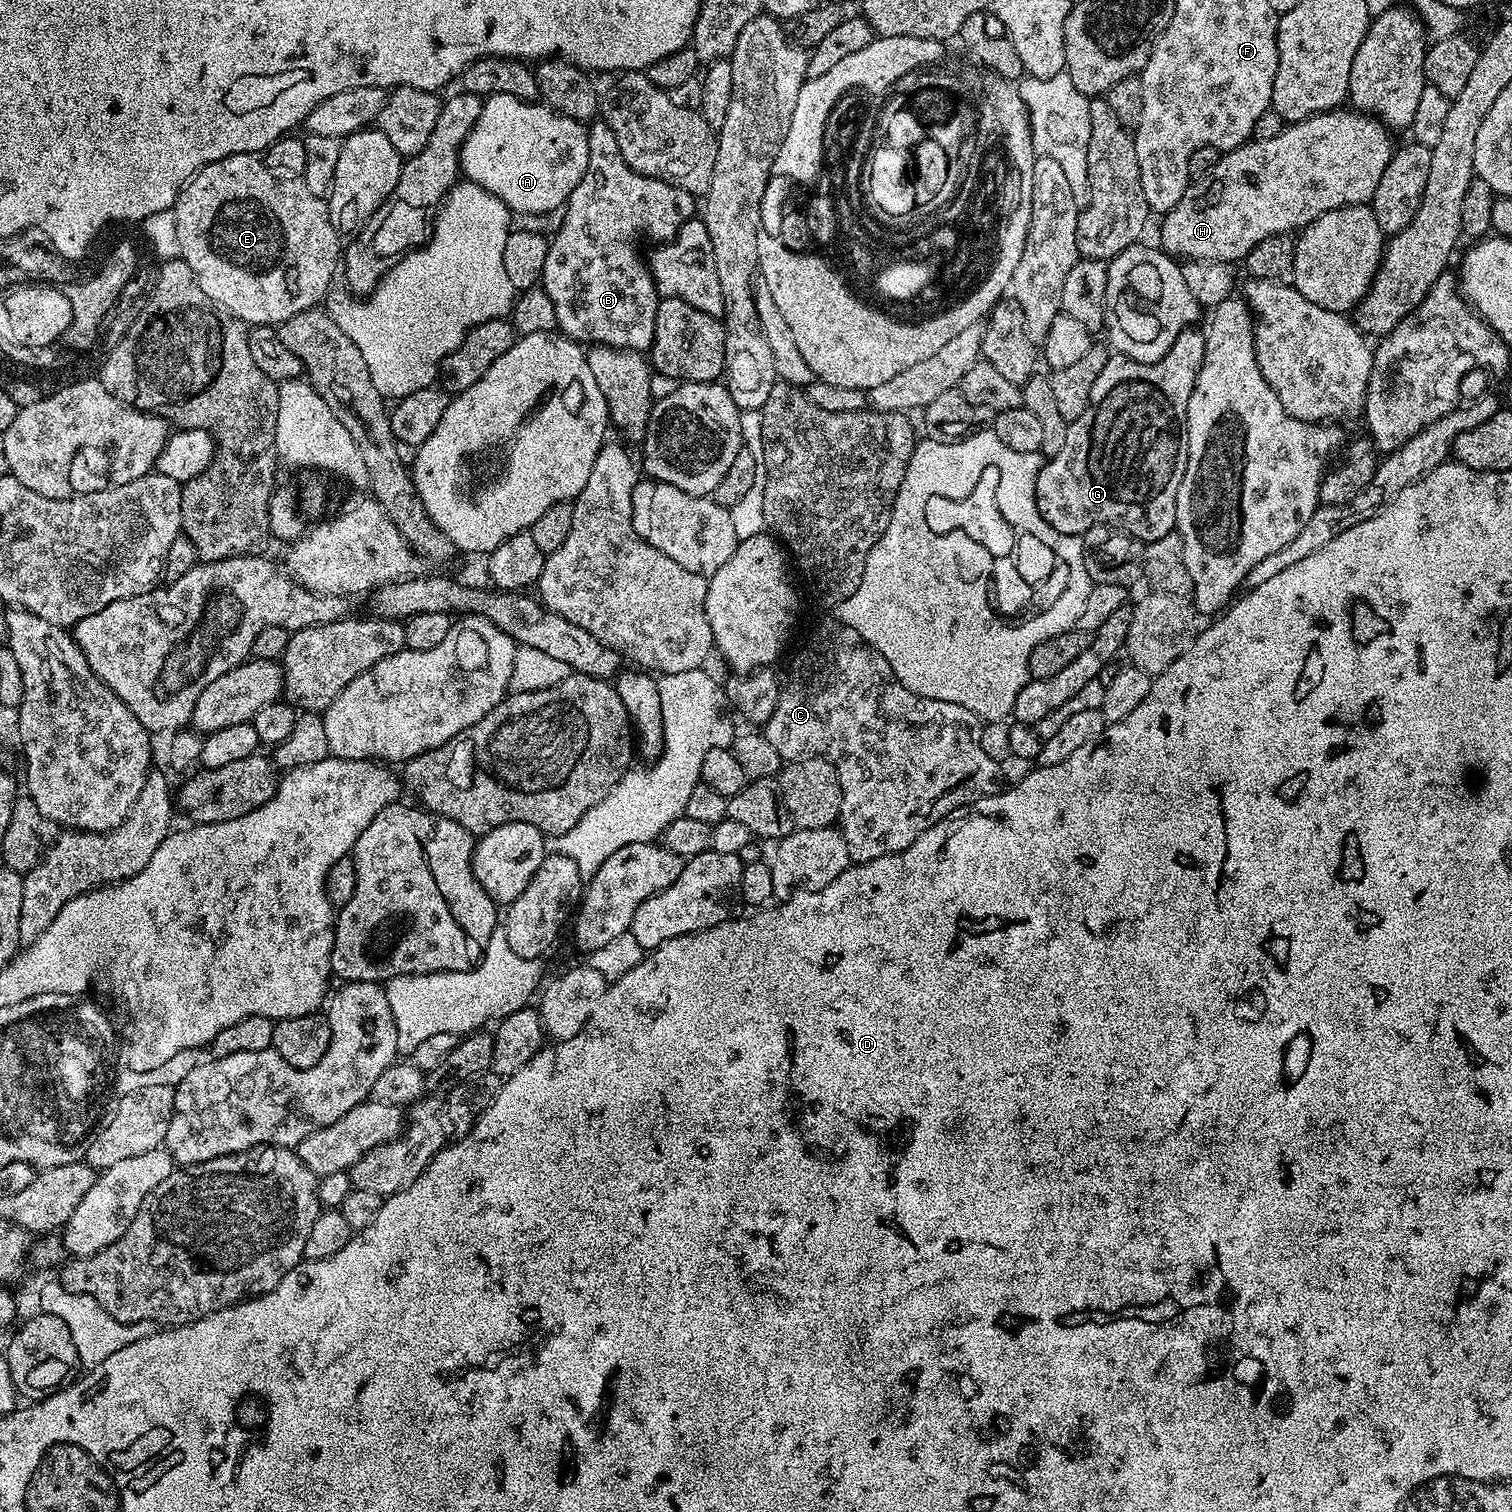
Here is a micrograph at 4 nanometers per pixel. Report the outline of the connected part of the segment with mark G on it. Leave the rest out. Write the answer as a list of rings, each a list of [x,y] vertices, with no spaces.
[[[1196,326],[1184,328],[1182,334],[1174,338],[1174,346],[1170,346],[1158,362],[1147,364],[1129,356],[1109,355],[1102,374],[1094,381],[1094,390],[1090,390],[1090,406],[1086,406],[1082,418],[1069,423],[1066,446],[1040,465],[1036,505],[1054,530],[1080,536],[1096,524],[1108,524],[1141,542],[1157,540],[1176,531],[1178,486],[1182,486],[1188,461],[1188,403],[1206,354],[1204,332],[1198,329]]]

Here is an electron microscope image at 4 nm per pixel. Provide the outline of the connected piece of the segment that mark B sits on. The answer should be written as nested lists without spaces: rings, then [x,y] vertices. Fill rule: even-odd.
[[[592,122],[587,125],[587,129],[590,154],[586,162],[586,174],[582,174],[582,182],[578,182],[578,186],[574,186],[568,203],[562,209],[564,217],[560,220],[560,229],[554,234],[551,233],[548,253],[546,254],[546,266],[542,277],[542,287],[546,290],[546,294],[550,294],[550,302],[554,302],[557,329],[567,336],[569,340],[575,340],[584,346],[605,344],[611,348],[625,348],[631,352],[647,353],[654,342],[654,322],[656,321],[658,306],[662,297],[656,291],[656,283],[652,277],[651,267],[646,263],[645,257],[644,260],[640,257],[640,252],[636,249],[636,243],[643,236],[649,236],[652,242],[673,240],[676,237],[676,232],[680,229],[680,225],[685,224],[686,221],[693,219],[697,215],[698,200],[692,193],[676,188],[672,184],[667,184],[664,180],[655,180],[649,176],[639,176],[626,162],[626,158],[622,158],[622,150],[618,150],[618,138],[614,138],[614,130],[610,130],[610,126],[606,126],[602,122]]]

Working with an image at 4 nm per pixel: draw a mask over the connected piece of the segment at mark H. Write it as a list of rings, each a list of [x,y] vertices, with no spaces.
[[[1359,110],[1344,111],[1319,112],[1317,116],[1311,116],[1305,120],[1298,120],[1281,127],[1278,138],[1262,138],[1261,140],[1253,138],[1240,148],[1234,148],[1230,152],[1223,153],[1215,168],[1208,175],[1193,179],[1182,194],[1182,198],[1178,198],[1176,205],[1168,212],[1163,213],[1161,220],[1164,221],[1160,224],[1159,247],[1173,258],[1185,256],[1185,261],[1188,262],[1211,262],[1213,264],[1240,262],[1250,254],[1250,250],[1254,250],[1254,246],[1258,242],[1262,242],[1262,238],[1270,238],[1279,232],[1291,233],[1292,228],[1303,230],[1311,220],[1316,220],[1330,210],[1338,210],[1345,204],[1368,204],[1378,186],[1378,178],[1382,178],[1382,170],[1386,170],[1386,166],[1392,157],[1394,151],[1393,133],[1371,114],[1365,114]]]

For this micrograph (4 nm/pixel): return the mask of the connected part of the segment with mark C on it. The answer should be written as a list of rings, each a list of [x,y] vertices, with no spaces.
[[[835,618],[824,620],[808,637],[804,640],[804,645],[792,656],[792,665],[788,668],[788,677],[785,675],[780,682],[780,693],[778,694],[778,706],[774,706],[774,714],[762,726],[765,738],[774,745],[774,750],[778,750],[781,761],[787,762],[793,757],[801,756],[822,756],[836,768],[838,782],[842,786],[842,810],[838,821],[838,830],[843,834],[848,851],[848,859],[852,864],[865,864],[874,858],[889,856],[895,852],[906,850],[921,836],[930,826],[937,824],[942,818],[946,818],[964,804],[973,804],[976,800],[981,800],[987,796],[1001,791],[1000,768],[1001,765],[994,758],[989,758],[986,750],[982,750],[980,741],[980,729],[982,721],[966,706],[958,706],[954,702],[942,702],[934,698],[926,698],[906,690],[892,674],[890,662],[878,654],[869,646],[862,634],[858,630],[850,630],[843,622]]]

